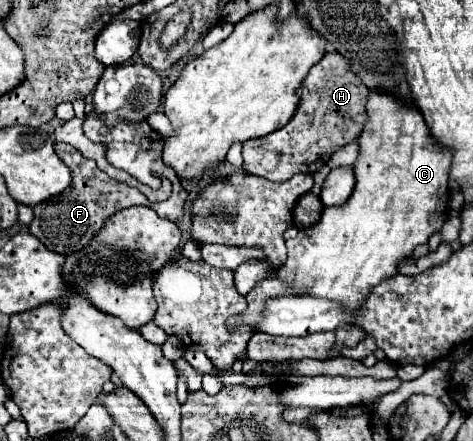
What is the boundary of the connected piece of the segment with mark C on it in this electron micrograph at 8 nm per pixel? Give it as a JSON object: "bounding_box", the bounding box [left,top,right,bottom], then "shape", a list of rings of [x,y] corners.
{"bounding_box":[227,93,451,333],"shape":[[[369,93],[365,103],[367,121],[363,125],[363,133],[359,137],[359,157],[353,165],[355,171],[355,189],[351,197],[339,207],[325,207],[319,223],[301,229],[295,239],[287,239],[287,263],[279,269],[275,279],[265,279],[247,295],[247,309],[239,315],[231,315],[227,323],[231,323],[231,331],[239,325],[249,325],[253,333],[259,331],[259,321],[263,317],[265,305],[275,297],[323,297],[329,301],[341,303],[343,313],[353,313],[367,301],[373,287],[383,279],[397,275],[399,263],[415,251],[417,245],[429,241],[433,233],[441,229],[449,211],[449,195],[447,195],[447,175],[451,165],[451,153],[439,149],[431,139],[427,125],[419,111],[409,103],[397,103],[389,95]]]}

